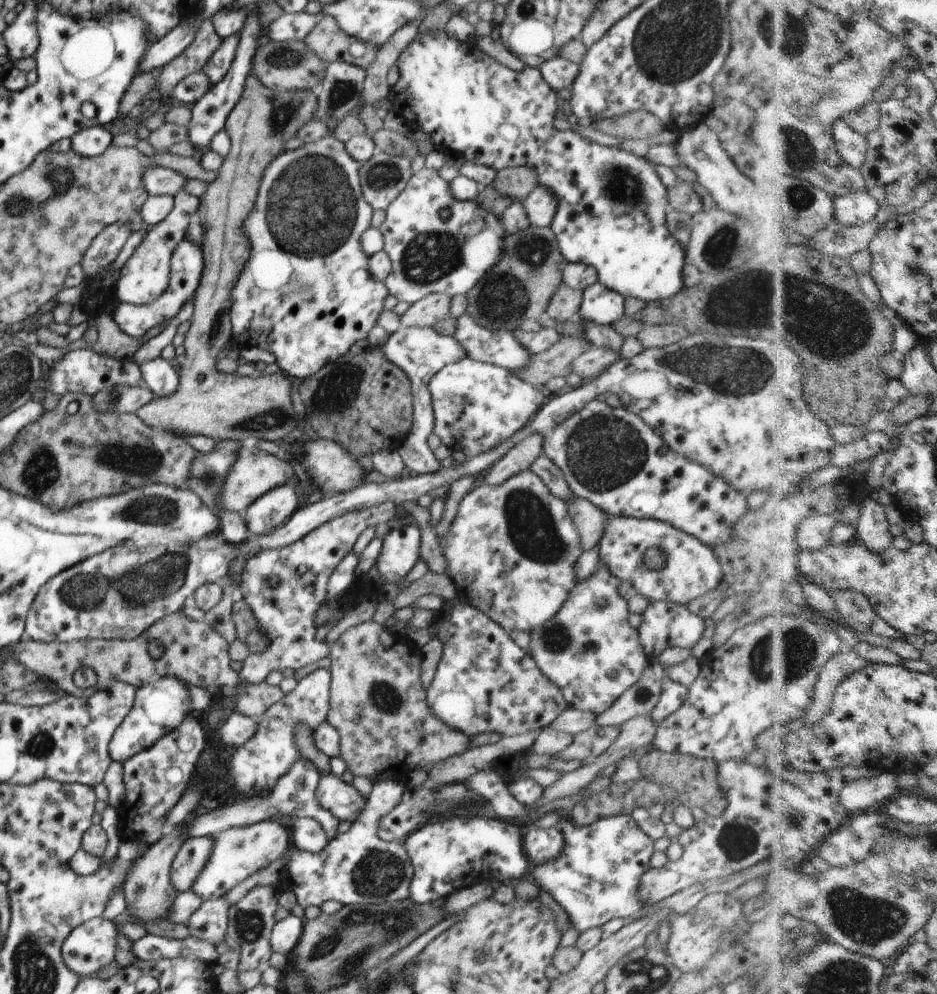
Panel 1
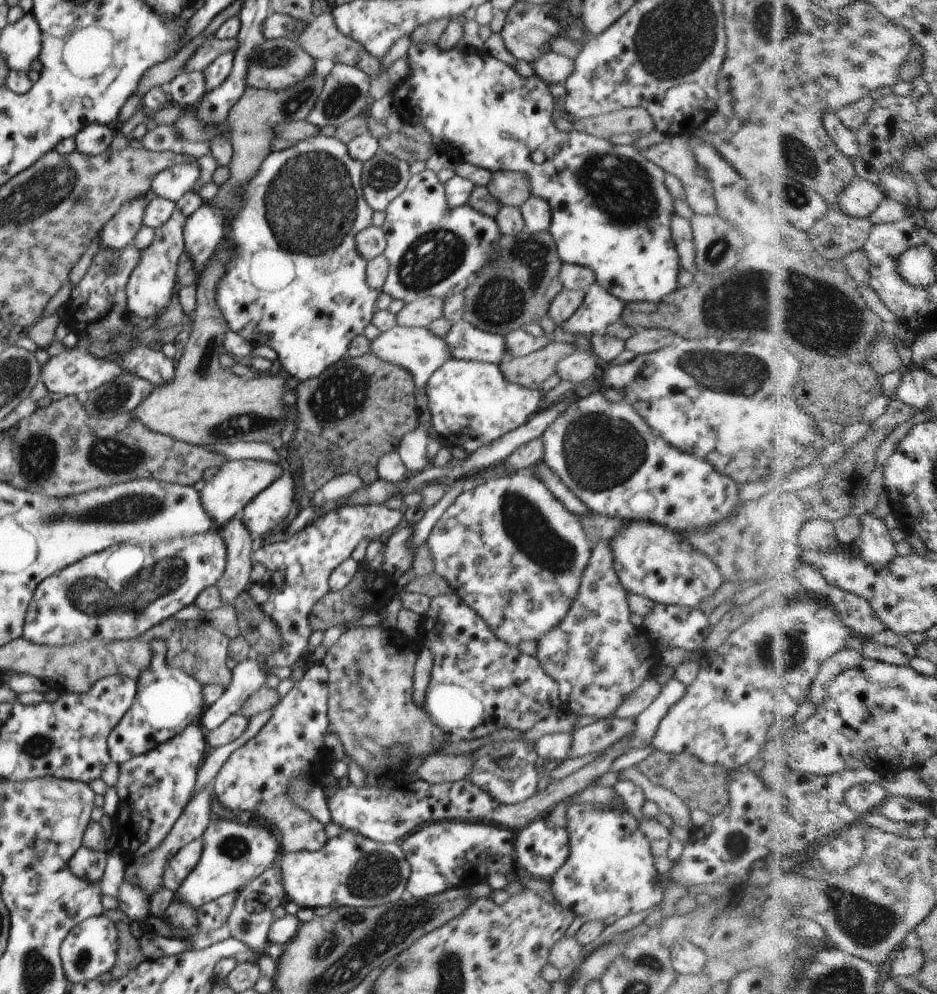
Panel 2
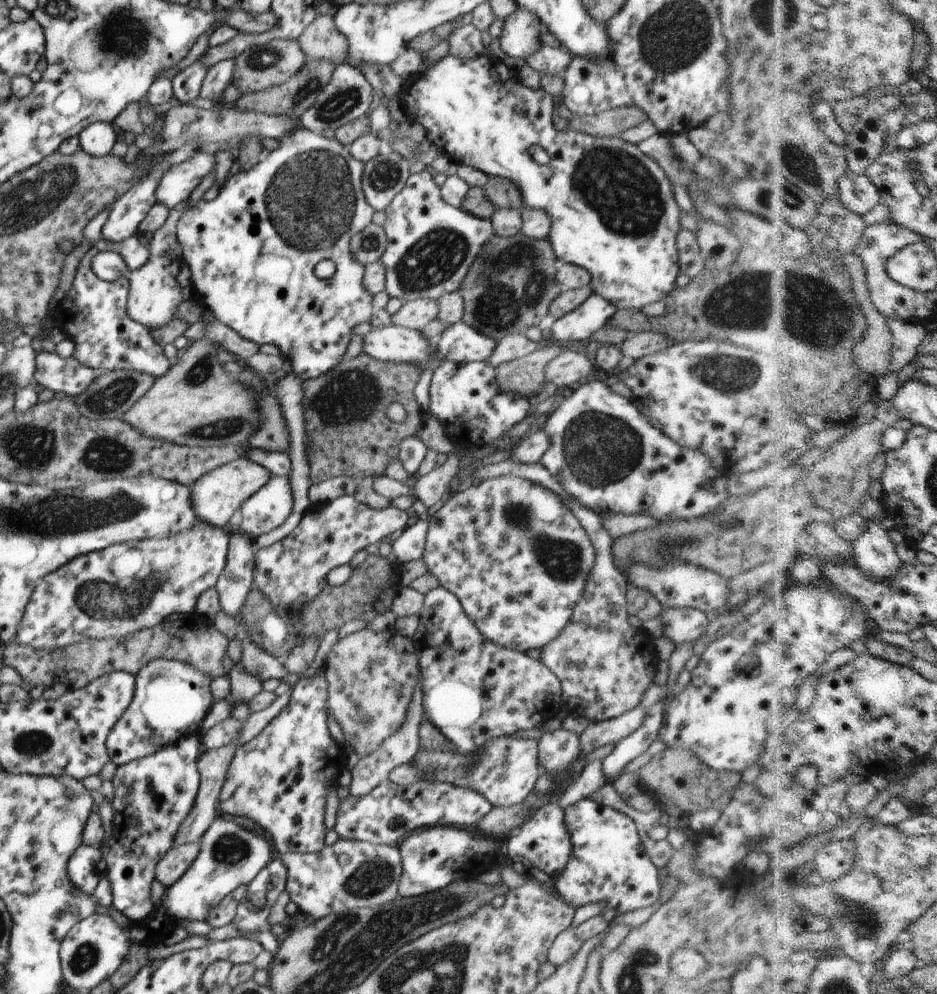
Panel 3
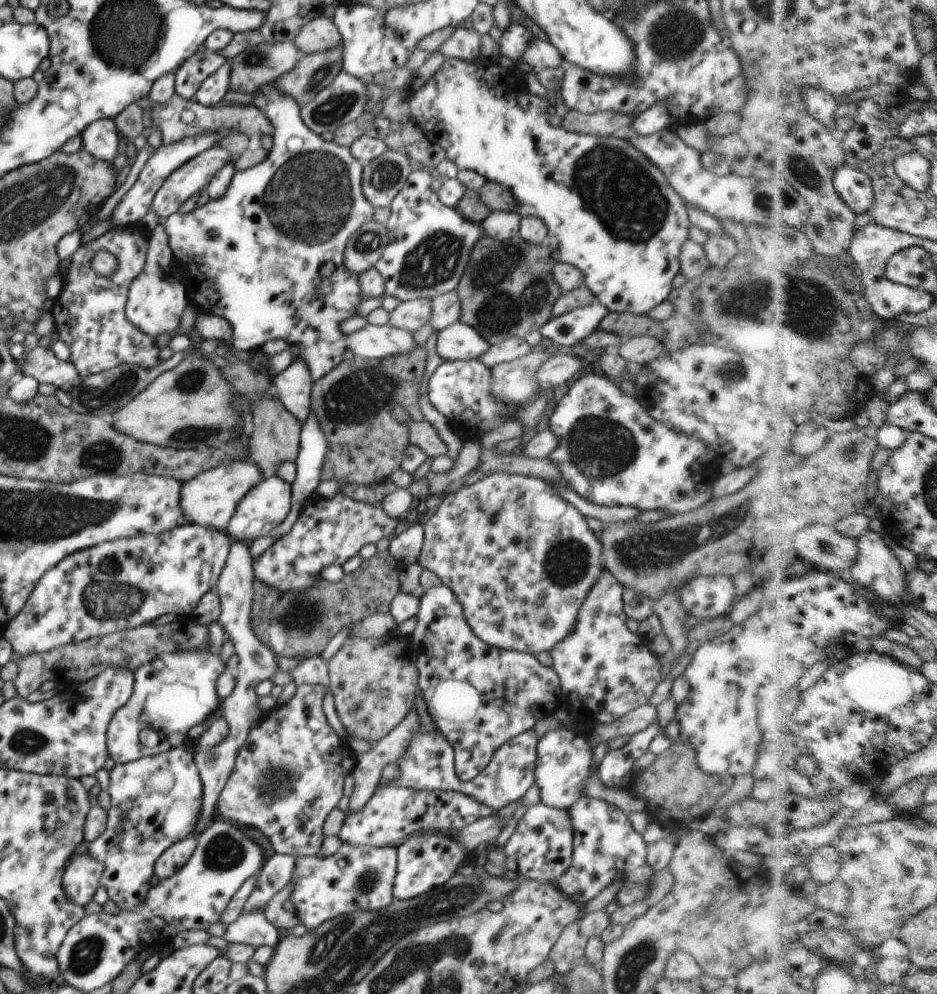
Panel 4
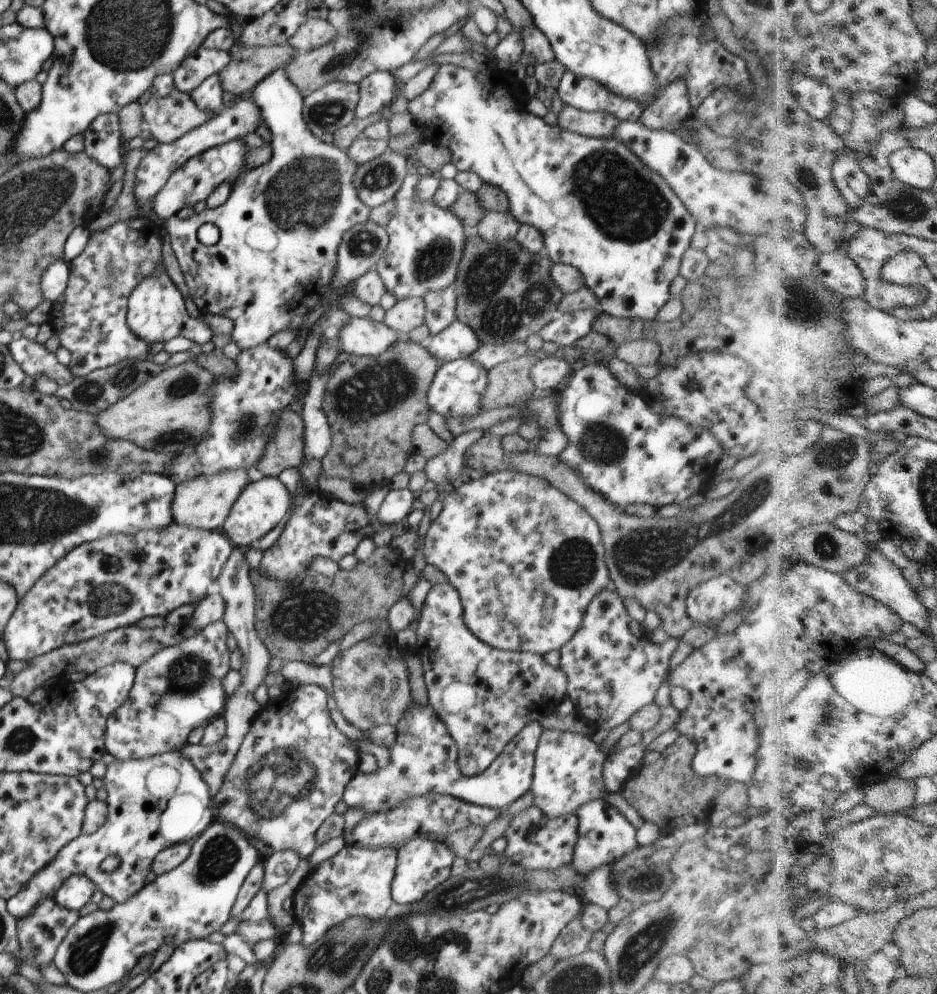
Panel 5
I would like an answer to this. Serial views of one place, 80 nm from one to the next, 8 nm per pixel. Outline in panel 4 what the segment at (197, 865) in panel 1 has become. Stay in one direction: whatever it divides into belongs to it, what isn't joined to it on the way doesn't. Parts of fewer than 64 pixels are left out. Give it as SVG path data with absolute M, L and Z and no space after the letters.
M192 834L167 848L155 862L154 870L159 880L163 881L176 874L176 871L188 862L196 845L196 834Z

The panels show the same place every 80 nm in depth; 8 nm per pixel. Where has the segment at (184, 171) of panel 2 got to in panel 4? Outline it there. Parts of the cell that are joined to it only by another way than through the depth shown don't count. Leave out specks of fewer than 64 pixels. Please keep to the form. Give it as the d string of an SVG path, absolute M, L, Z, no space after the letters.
M212 146L212 148L197 154L192 160L186 161L180 168L173 170L156 191L151 204L151 209L159 216L159 220L162 222L171 214L178 213L180 205L193 194L204 190L218 169L222 168L228 161L234 161L234 158L232 159L232 156L225 149Z

